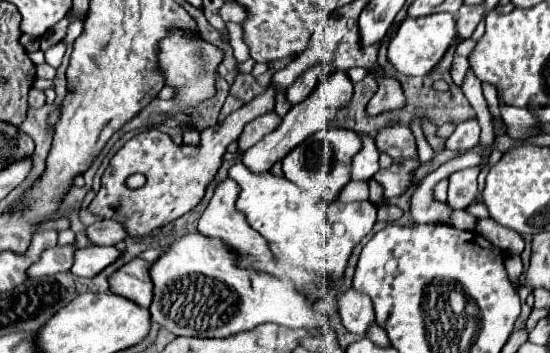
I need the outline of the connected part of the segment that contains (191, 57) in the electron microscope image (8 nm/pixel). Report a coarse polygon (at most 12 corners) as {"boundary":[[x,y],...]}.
{"boundary":[[171,30],[159,64],[185,106],[215,94],[223,52]]}

